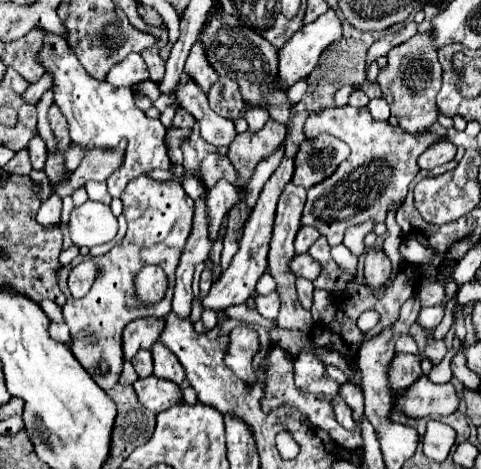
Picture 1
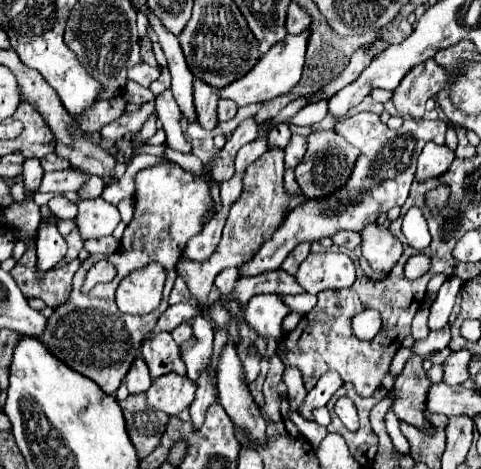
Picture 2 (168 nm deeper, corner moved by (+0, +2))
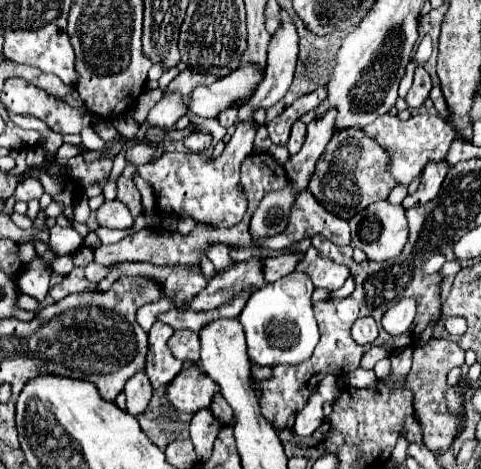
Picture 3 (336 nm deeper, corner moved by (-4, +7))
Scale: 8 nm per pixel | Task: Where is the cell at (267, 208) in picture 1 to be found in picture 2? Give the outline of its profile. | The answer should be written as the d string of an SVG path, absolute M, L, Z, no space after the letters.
M294 134L290 138L290 142L288 142L288 146L284 148L284 162L286 162L286 166L288 168L296 168L300 164L300 160L302 160L304 152L306 152L306 138L300 136L300 134Z

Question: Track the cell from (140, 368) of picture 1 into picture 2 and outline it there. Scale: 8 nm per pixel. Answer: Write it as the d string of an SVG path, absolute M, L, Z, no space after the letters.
M138 356L132 364L132 370L126 374L126 388L130 396L144 394L152 384L152 376L148 374L148 366L144 366L144 360Z

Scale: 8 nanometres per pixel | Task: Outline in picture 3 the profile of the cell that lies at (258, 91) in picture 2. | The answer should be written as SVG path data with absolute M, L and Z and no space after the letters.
M242 65L230 75L194 89L190 111L200 117L218 117L224 109L244 103L256 93L266 65Z

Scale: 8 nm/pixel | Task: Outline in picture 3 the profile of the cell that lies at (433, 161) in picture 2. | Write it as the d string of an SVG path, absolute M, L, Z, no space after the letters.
M430 161L422 171L422 181L420 181L418 191L404 199L404 203L402 203L404 209L410 209L414 205L428 203L430 199L434 199L440 191L444 177L448 175L448 169L450 169L450 165L446 161Z

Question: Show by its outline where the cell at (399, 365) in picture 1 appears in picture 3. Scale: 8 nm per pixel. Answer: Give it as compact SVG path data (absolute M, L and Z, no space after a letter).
M432 339L428 343L428 347L414 349L412 369L410 369L408 377L404 379L404 387L412 391L412 407L414 407L416 419L418 419L422 435L424 435L424 445L432 453L444 453L454 443L458 421L454 415L448 413L448 407L442 397L442 383L446 389L448 387L448 383L446 383L448 371L452 367L462 367L462 365L464 365L464 351L454 341Z

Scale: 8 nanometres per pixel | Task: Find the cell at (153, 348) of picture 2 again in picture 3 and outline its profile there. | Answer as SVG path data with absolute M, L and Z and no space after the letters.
M154 323L154 327L148 333L148 355L146 355L146 373L152 381L152 387L166 387L182 369L184 363L176 361L172 357L172 351L168 349L168 339L172 337L170 325Z

